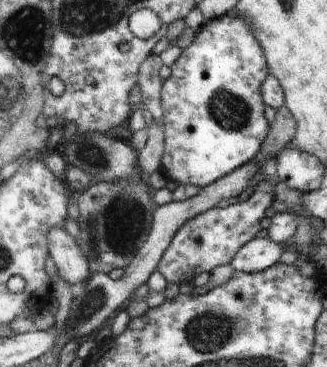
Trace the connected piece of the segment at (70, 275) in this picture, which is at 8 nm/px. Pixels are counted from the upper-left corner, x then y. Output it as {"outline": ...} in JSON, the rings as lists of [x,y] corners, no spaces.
{"outline":[[[53,227],[49,235],[51,259],[55,262],[55,272],[69,285],[80,285],[91,277],[91,266],[87,267],[87,257],[81,253],[78,242],[63,227]]]}

